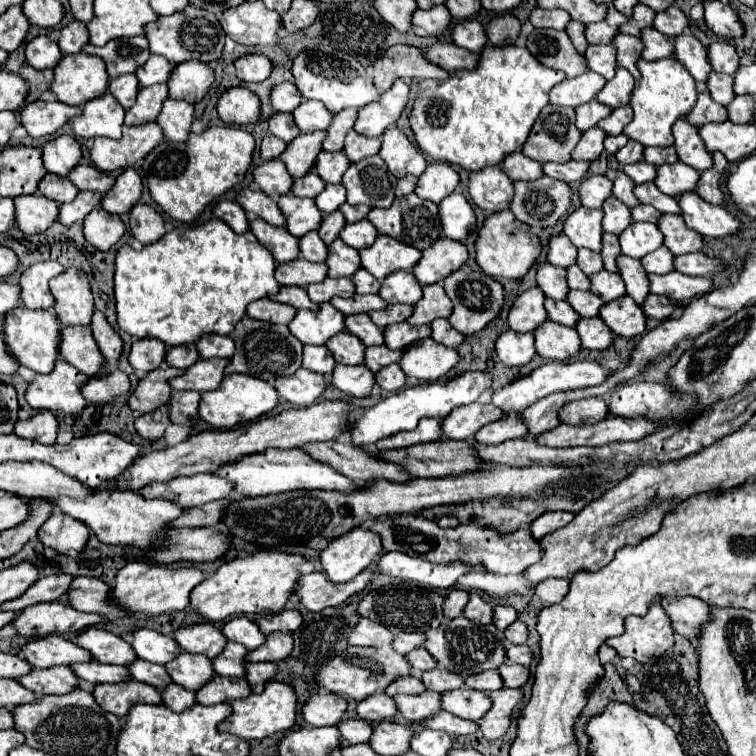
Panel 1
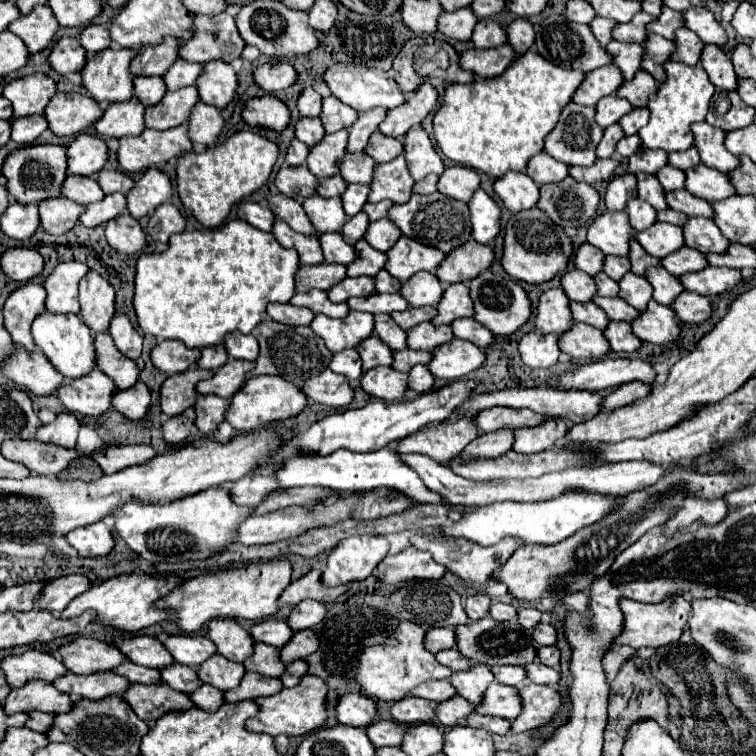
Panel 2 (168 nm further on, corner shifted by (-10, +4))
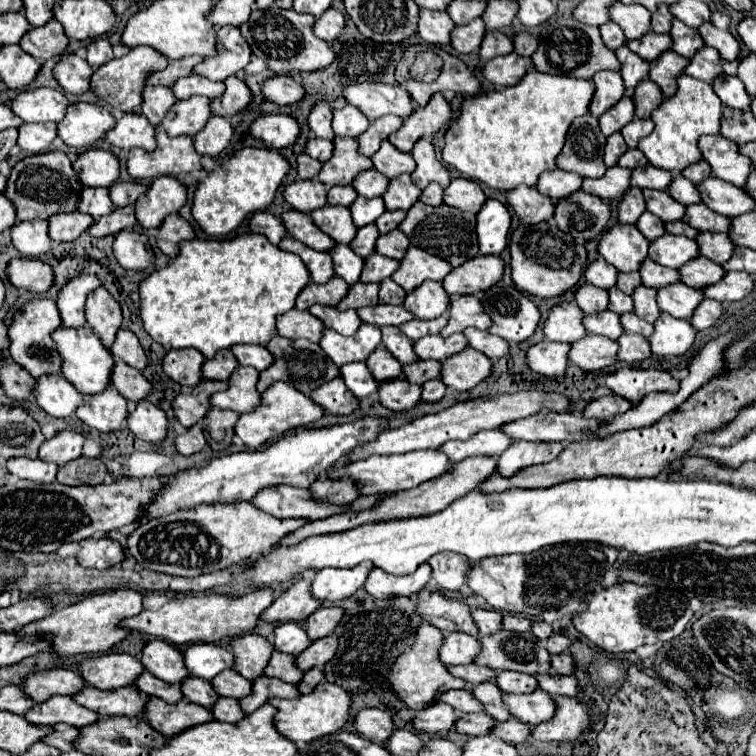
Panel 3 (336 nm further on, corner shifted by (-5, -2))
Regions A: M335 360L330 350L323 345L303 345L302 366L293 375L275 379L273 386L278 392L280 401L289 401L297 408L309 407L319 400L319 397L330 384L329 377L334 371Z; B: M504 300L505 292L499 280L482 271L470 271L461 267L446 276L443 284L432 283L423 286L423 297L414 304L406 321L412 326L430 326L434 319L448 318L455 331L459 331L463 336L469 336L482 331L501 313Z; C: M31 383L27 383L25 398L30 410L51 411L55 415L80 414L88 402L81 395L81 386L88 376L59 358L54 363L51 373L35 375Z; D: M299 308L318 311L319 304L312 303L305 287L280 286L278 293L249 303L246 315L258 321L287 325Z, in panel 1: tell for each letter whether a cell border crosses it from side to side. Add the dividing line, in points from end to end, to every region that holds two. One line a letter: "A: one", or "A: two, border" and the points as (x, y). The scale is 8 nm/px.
A: two, border (301, 366), (315, 372), (328, 377)
B: two, border (443, 284), (443, 290), (452, 304), (448, 317)
C: one
D: two, border (269, 297), (271, 300), (289, 304), (297, 309)

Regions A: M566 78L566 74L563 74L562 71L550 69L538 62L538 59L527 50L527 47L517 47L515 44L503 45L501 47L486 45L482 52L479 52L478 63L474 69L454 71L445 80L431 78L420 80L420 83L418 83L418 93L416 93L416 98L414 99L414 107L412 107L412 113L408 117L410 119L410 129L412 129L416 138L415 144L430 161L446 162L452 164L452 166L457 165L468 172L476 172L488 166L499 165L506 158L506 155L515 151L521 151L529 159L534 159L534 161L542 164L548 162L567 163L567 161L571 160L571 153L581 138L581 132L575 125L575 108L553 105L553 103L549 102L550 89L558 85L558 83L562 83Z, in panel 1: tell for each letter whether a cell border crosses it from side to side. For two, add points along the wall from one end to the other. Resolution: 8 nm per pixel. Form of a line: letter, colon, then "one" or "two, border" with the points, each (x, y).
A: two, border (549, 102), (541, 109), (530, 127), (521, 145), (521, 150)

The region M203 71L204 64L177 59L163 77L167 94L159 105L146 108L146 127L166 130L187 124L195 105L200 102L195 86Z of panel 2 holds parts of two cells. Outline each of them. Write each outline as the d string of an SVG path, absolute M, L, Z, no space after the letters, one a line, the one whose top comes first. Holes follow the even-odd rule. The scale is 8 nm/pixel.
M182 58L177 59L168 69L167 75L163 77L167 91L173 92L183 87L196 86L203 71L204 64L188 62Z
M194 85L167 91L159 105L146 108L146 127L166 130L187 124L199 102L199 91Z

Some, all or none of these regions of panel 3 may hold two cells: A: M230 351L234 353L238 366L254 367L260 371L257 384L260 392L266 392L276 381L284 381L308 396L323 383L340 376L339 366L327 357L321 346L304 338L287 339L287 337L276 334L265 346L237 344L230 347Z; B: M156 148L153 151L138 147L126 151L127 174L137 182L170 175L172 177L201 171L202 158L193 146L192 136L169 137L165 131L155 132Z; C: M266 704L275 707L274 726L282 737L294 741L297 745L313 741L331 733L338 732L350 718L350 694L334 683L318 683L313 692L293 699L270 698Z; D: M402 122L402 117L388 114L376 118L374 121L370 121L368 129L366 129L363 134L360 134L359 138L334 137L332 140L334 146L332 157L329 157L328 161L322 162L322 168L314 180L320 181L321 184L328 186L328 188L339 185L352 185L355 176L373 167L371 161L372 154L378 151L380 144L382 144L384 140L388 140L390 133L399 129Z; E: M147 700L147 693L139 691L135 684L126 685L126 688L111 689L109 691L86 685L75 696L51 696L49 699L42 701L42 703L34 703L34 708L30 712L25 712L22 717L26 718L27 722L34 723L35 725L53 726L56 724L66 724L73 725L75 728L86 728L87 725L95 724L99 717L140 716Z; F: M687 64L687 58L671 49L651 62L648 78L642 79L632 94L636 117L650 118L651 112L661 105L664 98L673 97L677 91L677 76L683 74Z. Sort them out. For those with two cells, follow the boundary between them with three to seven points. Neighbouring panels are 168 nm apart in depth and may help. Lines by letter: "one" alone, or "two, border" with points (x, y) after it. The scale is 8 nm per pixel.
A: two, border (265, 346), (273, 360), (260, 372)
B: one
C: one
D: two, border (357, 138), (357, 150), (370, 158)
E: two, border (72, 696), (79, 704), (93, 710), (99, 716)
F: two, border (648, 77), (658, 86), (664, 97)

